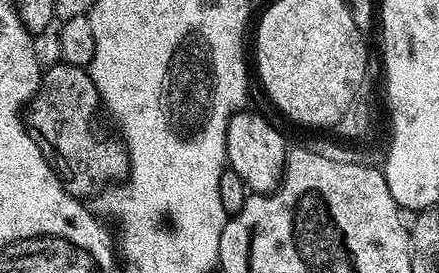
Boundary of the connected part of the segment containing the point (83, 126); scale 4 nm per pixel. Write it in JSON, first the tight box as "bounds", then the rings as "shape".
{"bounds":[26,60,128,200],"shape":[[[63,60],[57,63],[43,71],[40,88],[26,107],[26,125],[44,159],[70,184],[71,194],[84,200],[88,193],[95,196],[127,178],[128,151],[119,137],[104,139],[92,127],[92,117],[101,100],[91,73],[83,66],[70,66]]]}

